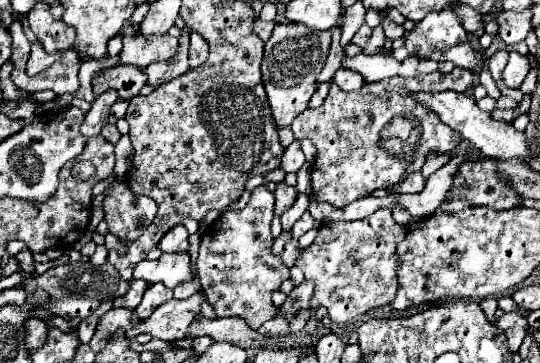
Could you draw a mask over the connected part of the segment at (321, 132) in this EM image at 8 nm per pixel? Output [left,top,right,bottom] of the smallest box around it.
[291,67,475,209]

